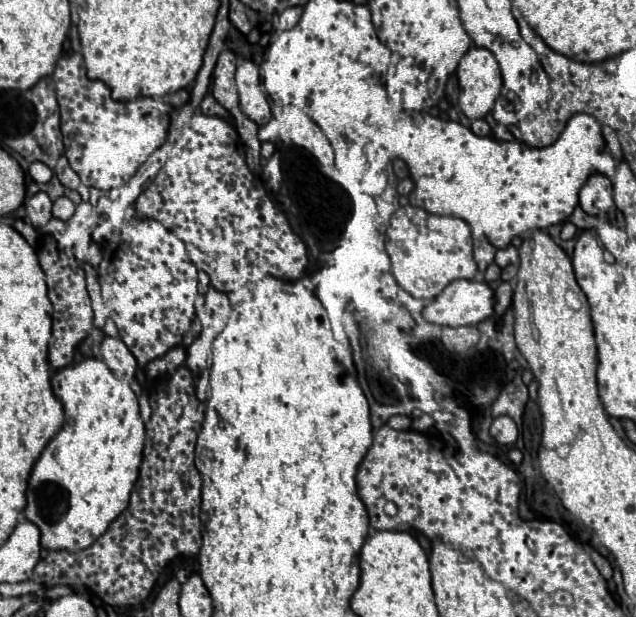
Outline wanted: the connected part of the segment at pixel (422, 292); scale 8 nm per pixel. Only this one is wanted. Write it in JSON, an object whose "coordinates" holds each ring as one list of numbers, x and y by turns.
{"coordinates":[[411,205,399,207,387,227,387,253,393,263,397,283,419,299,437,297,455,279,473,279,477,263,473,261,473,239,469,225,459,217,431,215]]}

